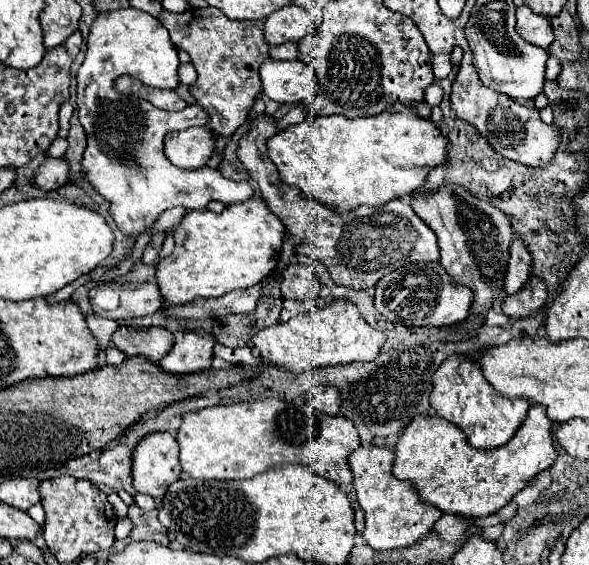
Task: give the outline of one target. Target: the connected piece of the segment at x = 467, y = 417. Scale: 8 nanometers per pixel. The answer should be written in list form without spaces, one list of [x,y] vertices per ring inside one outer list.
[[[453,355],[433,373],[431,407],[439,417],[457,425],[471,447],[475,449],[497,449],[513,439],[517,429],[527,419],[529,405],[525,399],[505,399],[493,391],[475,361]]]

